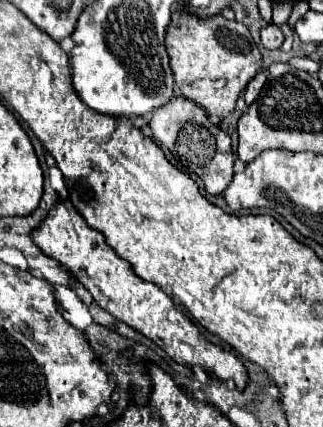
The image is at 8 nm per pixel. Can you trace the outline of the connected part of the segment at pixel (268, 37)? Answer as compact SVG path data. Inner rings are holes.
M274 23L266 25L266 27L260 31L260 35L262 35L262 45L264 45L266 49L280 49L280 45L282 45L282 41L284 41L282 31L280 31Z

